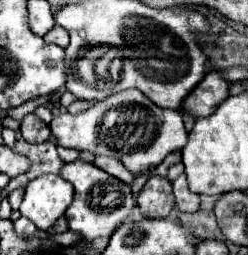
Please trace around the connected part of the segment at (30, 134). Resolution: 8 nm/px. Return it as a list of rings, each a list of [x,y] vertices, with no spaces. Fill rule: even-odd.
[[[30,113],[22,119],[20,133],[28,143],[42,143],[42,141],[48,141],[52,137],[50,127],[44,121],[40,121],[34,113]]]

